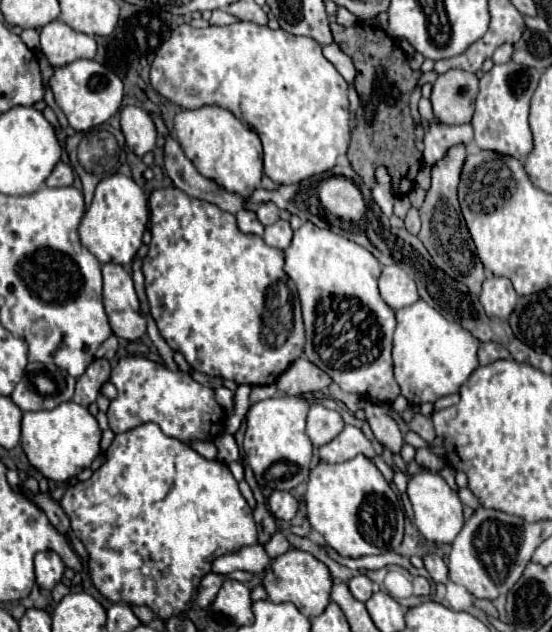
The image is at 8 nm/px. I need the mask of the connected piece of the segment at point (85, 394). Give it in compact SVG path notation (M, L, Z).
M95 359L87 371L77 379L77 387L75 387L75 397L73 401L79 405L89 407L97 395L101 393L103 383L107 383L111 377L111 365L107 359Z

